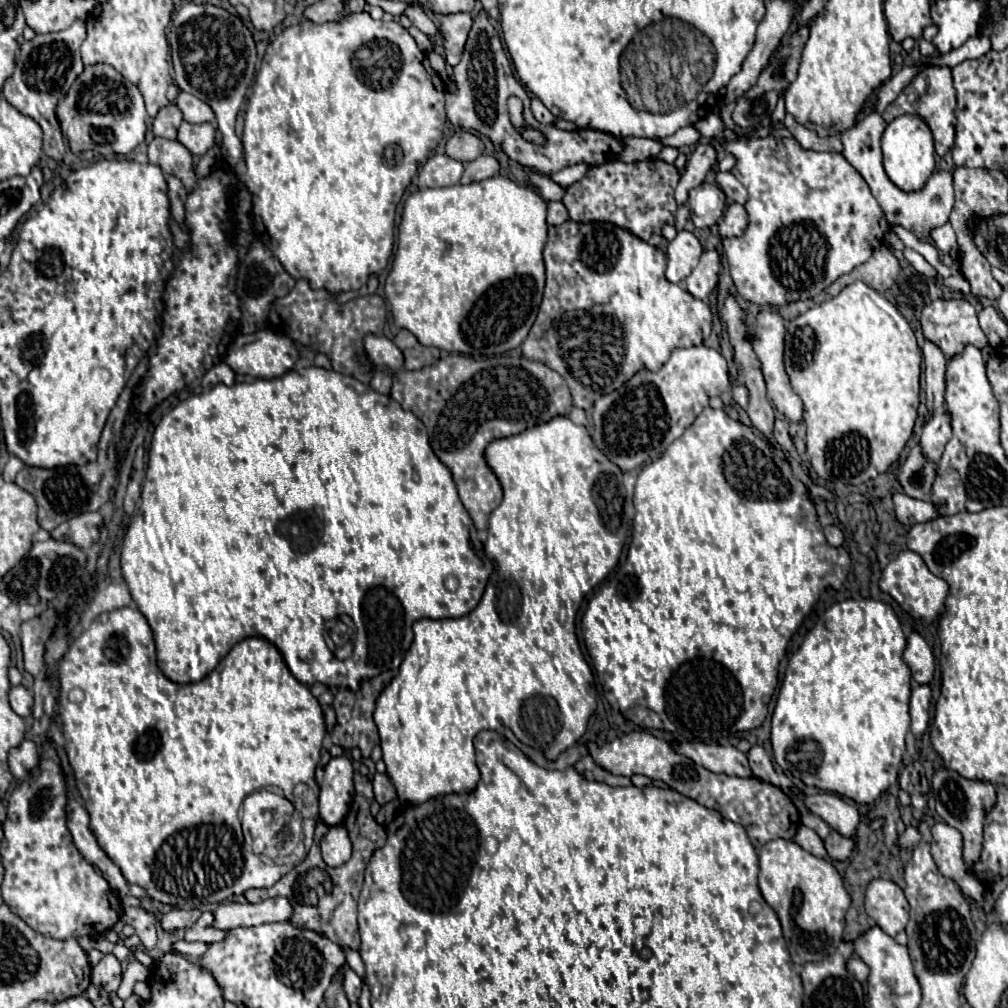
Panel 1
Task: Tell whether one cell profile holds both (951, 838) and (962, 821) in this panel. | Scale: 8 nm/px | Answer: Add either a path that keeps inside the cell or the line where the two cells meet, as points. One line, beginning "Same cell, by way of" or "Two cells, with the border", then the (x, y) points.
Two cells, with the border (938, 820), (946, 822), (946, 824), (956, 828), (962, 834), (962, 858), (965, 865), (973, 870)

